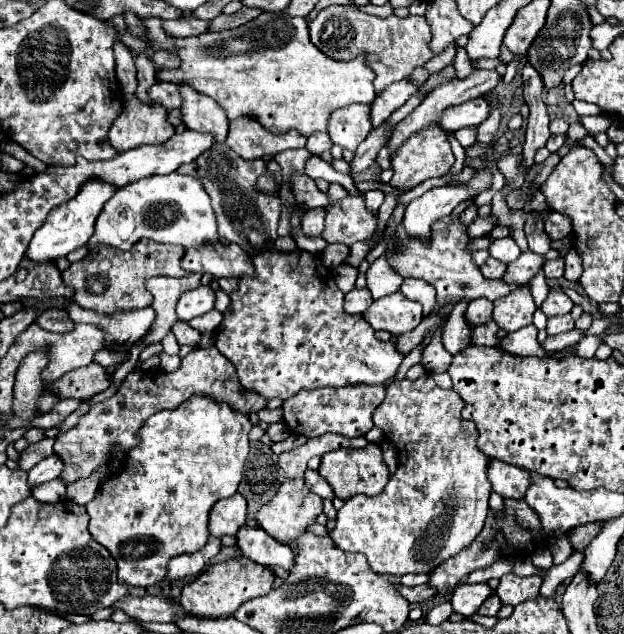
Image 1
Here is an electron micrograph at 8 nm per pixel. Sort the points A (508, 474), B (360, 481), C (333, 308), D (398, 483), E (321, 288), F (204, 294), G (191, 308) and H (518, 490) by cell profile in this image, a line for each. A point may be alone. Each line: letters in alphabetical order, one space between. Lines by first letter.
A H
B
C E
D
F G

